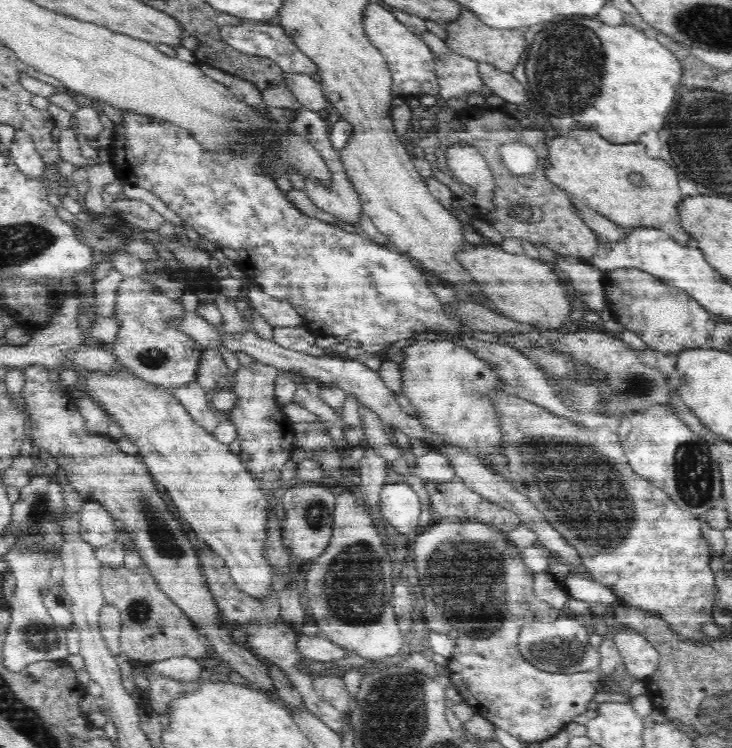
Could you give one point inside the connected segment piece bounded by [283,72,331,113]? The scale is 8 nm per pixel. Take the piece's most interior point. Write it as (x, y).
(309, 92)

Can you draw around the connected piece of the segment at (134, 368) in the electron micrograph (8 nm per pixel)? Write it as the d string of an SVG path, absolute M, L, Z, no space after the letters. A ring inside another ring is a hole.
M125 277L118 288L113 312L119 329L108 348L118 364L146 383L160 384L162 387L191 384L196 381L201 357L206 350L174 325L185 314L181 301L163 295L151 282L140 277Z

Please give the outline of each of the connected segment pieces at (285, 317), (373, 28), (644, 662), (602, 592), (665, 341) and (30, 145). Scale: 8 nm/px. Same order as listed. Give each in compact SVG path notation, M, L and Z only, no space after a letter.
M248 286L248 306L260 313L272 327L300 327L305 325L303 317L286 300L265 294L258 286Z
M368 4L363 14L363 30L369 41L384 55L387 65L393 76L391 91L394 96L407 95L436 96L440 92L435 73L435 60L431 48L419 38L419 35L410 32L392 12L378 4Z
M624 628L614 634L613 641L634 678L646 680L658 668L660 653L640 633Z
M570 573L563 582L569 596L584 600L589 604L607 604L610 606L616 599L616 593L608 587L597 583L587 573Z
M618 268L602 278L608 308L625 330L635 332L647 348L677 355L688 349L708 349L710 313L686 292L671 287L658 277L639 268Z
M25 130L15 132L13 143L9 146L7 153L12 160L15 160L20 172L45 180L46 164L38 154L31 136Z

